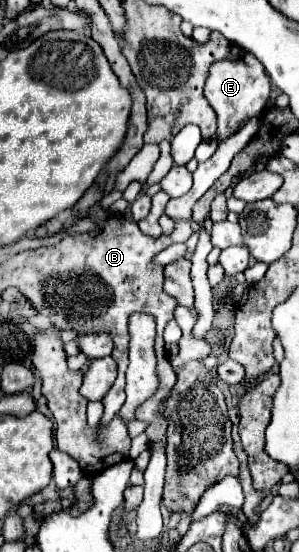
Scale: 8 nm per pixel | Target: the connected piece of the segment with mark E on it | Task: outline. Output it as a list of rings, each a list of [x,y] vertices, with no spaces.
[[[232,45],[230,55],[210,67],[204,93],[218,115],[218,139],[226,139],[228,135],[236,133],[242,121],[258,117],[264,111],[270,99],[270,85],[270,77],[266,75],[262,63],[238,45]]]

